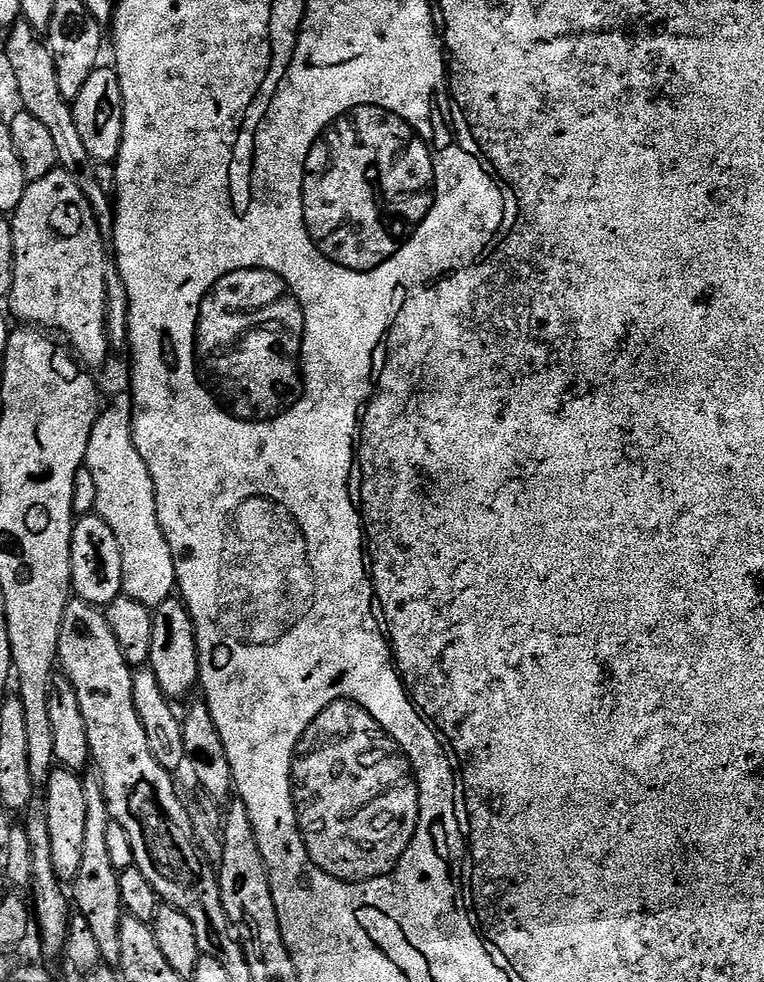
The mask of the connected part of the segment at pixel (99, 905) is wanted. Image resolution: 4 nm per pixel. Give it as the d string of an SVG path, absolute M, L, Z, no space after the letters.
M89 783L85 787L86 794L86 846L82 850L82 866L80 873L77 874L74 881L76 887L76 896L74 892L74 904L80 907L79 915L90 926L94 938L96 939L96 947L99 955L105 956L105 961L116 962L120 959L120 922L122 919L122 901L120 898L120 878L118 869L114 866L114 862L110 862L110 849L106 846L106 830L110 823L108 815L108 802L104 797L103 787L99 783Z

